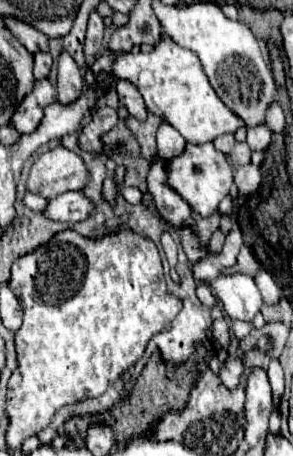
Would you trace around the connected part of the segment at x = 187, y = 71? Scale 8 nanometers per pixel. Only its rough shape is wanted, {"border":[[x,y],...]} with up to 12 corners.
{"border":[[104,50],[90,70],[130,80],[190,144],[244,124],[194,52]]}

